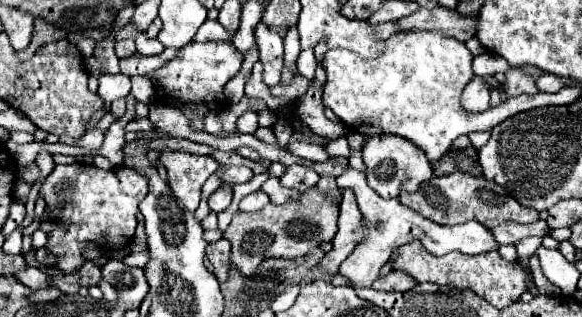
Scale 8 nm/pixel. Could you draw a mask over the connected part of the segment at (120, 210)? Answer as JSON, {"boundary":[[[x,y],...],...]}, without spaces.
{"boundary":[[[71,164],[55,166],[53,172],[43,180],[39,196],[47,202],[47,208],[53,212],[53,222],[57,228],[49,232],[47,250],[57,256],[57,268],[65,274],[73,274],[83,266],[83,248],[93,242],[101,250],[107,250],[107,244],[129,244],[137,226],[139,202],[147,194],[147,178],[133,168],[111,168],[101,170],[93,164]]]}

